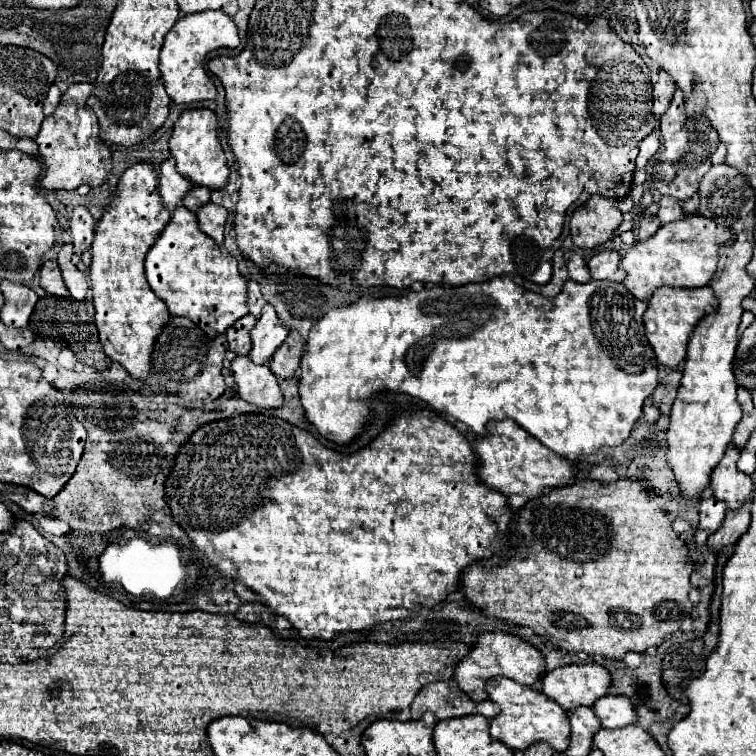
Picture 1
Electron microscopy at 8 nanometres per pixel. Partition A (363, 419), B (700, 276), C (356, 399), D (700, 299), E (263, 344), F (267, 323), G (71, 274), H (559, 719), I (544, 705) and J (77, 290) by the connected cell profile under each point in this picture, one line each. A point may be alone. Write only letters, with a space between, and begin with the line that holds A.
A C
B
D
E F
G J
H I

